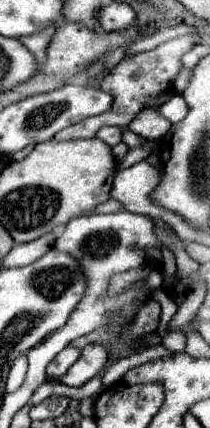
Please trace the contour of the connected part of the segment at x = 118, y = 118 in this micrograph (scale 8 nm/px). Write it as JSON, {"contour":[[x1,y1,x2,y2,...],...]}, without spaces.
{"contour":[[178,36,178,38,172,38,172,40,156,46,154,50,148,50,148,52,142,52,142,54,134,54,134,56,124,58,124,60,100,82,100,88,116,98,116,100,114,100,114,108,112,108,110,112,104,112,104,114,100,114,100,116,92,116,92,118,80,122,80,124,74,124,74,126,64,128,64,132,58,132,58,134,54,136,54,140,94,138,96,132,98,132,102,126,122,126,122,128,126,128,126,126,130,124,130,120,142,110,144,100,146,100,148,96,154,96,154,94,172,90,172,82,174,82,176,74,180,72,180,58,182,58,182,54,190,52,192,48,194,48,194,36]]}

